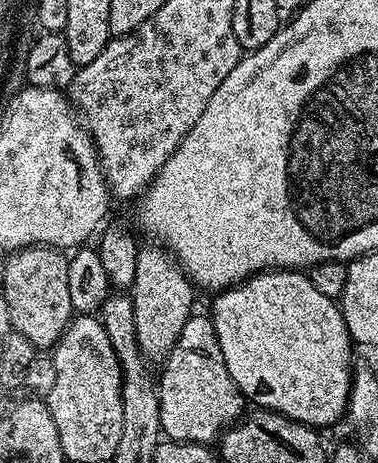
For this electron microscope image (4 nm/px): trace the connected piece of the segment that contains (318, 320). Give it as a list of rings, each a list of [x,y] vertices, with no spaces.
[[[277,269],[275,271],[262,271],[258,275],[252,275],[244,280],[243,283],[237,283],[235,287],[228,288],[227,291],[221,291],[215,296],[216,299],[212,303],[212,311],[210,310],[210,318],[216,336],[218,337],[218,345],[222,345],[222,358],[226,360],[226,369],[230,369],[230,377],[238,385],[240,392],[244,394],[245,400],[256,402],[257,408],[266,411],[277,411],[280,415],[290,417],[299,423],[305,423],[308,427],[317,429],[325,429],[331,423],[336,423],[348,410],[348,393],[352,384],[352,368],[354,366],[354,358],[352,359],[352,350],[354,344],[348,330],[346,329],[346,321],[342,317],[337,300],[326,297],[322,293],[318,293],[318,289],[314,289],[314,285],[310,285],[307,274],[300,269]]]

